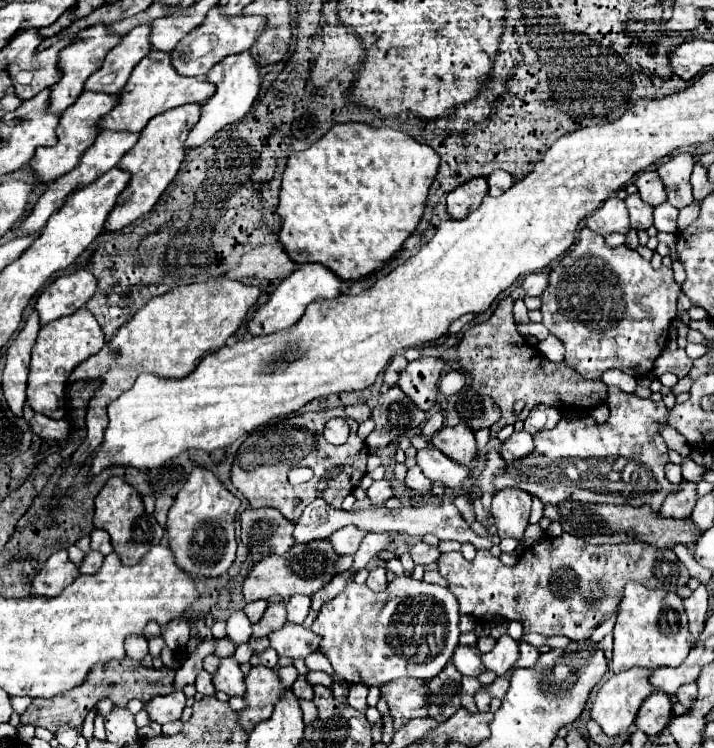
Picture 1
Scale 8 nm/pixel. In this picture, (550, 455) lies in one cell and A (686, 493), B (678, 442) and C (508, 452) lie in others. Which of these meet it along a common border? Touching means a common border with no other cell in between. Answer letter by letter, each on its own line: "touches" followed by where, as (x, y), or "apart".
A: touches (666, 496)
B: touches (662, 436)
C: touches (525, 454)

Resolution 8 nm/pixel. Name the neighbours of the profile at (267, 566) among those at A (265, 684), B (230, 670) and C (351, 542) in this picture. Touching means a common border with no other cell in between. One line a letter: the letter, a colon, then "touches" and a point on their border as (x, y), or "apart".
A: apart
B: apart
C: touches (332, 548)

